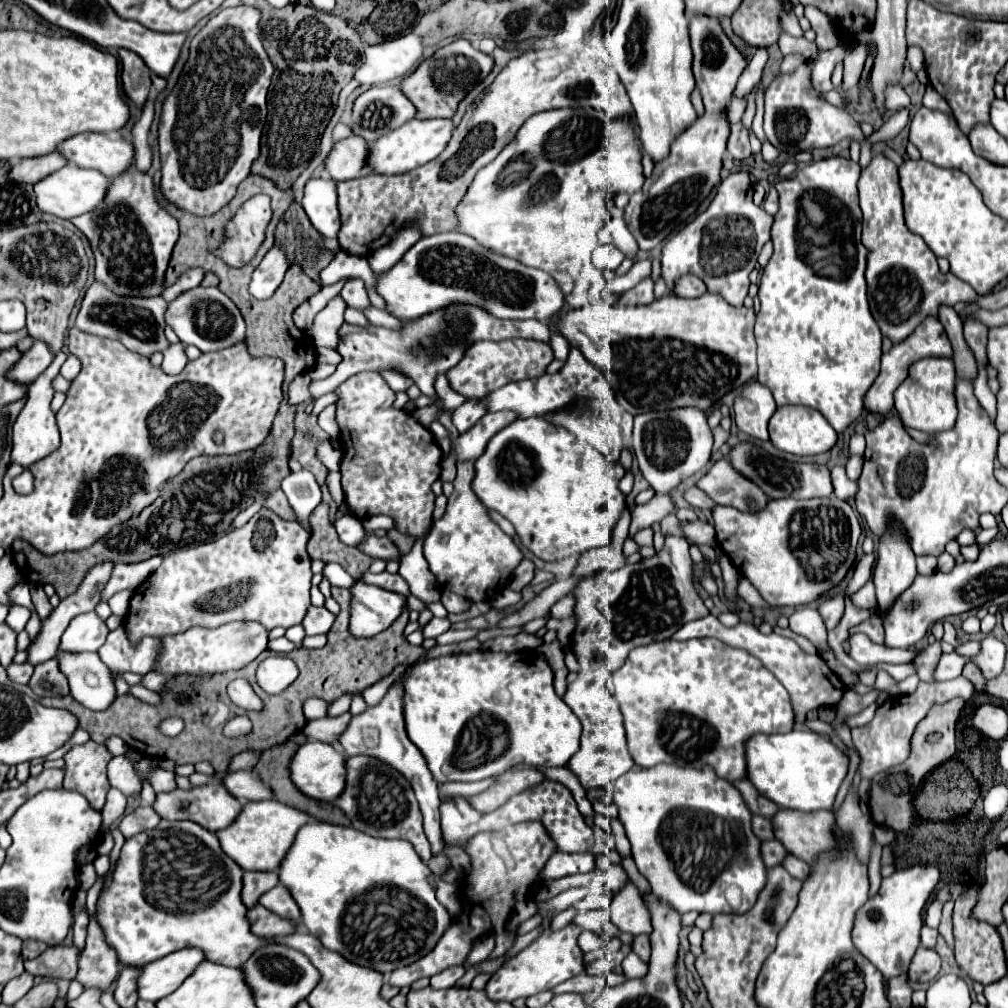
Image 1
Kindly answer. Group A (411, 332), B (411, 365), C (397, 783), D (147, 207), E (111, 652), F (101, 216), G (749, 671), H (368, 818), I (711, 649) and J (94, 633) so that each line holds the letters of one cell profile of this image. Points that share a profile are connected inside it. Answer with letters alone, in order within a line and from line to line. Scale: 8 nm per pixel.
A B
C H
D F
E
G I
J

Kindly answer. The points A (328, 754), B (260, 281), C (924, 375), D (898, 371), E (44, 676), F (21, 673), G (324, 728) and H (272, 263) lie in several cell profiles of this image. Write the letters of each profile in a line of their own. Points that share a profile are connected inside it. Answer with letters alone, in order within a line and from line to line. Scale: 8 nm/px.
A
B H
C
D
E
F
G

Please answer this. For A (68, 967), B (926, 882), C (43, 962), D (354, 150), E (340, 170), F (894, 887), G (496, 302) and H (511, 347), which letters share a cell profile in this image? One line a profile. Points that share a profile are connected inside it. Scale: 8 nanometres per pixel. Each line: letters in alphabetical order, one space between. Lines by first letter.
A C
B F
D E
G
H

